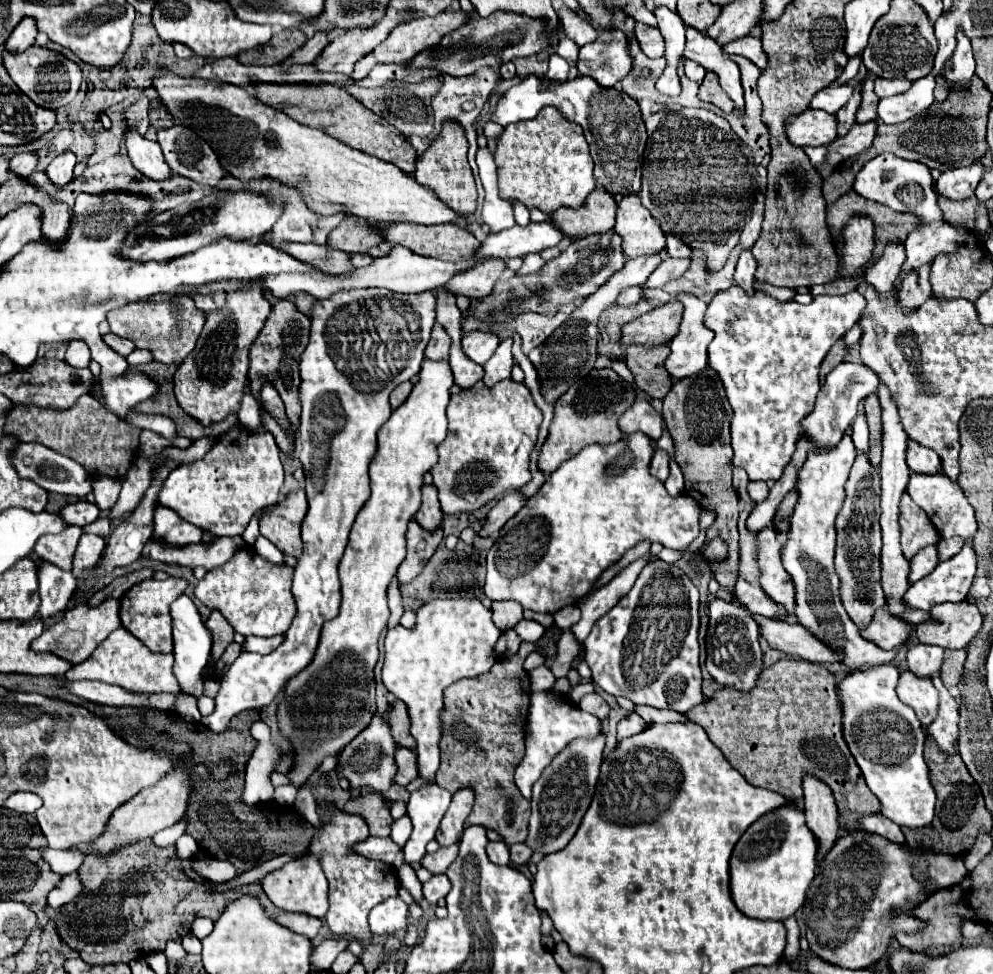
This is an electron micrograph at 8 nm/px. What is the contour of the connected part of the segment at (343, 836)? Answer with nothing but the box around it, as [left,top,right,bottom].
[309,802,399,942]

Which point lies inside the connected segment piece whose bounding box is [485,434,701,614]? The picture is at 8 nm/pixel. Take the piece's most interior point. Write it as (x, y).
(592, 509)

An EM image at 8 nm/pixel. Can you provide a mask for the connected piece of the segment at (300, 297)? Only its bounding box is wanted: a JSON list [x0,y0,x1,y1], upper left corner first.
[291,294,315,314]

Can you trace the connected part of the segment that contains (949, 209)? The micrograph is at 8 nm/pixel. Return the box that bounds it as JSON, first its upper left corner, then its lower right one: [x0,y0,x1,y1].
[939,196,975,230]

